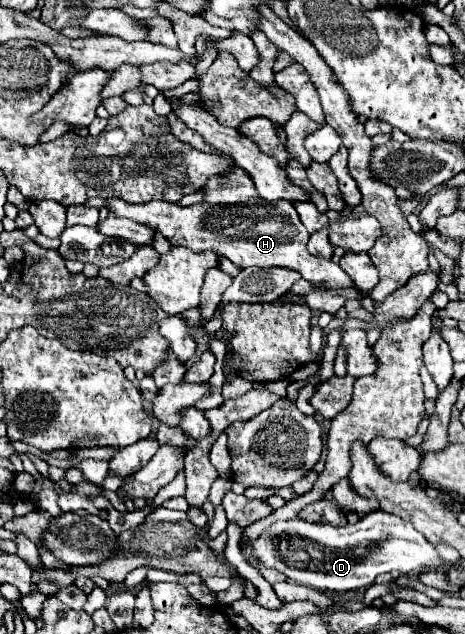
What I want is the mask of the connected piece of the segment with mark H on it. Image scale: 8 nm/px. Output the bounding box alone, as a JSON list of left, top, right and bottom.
[108,198,352,288]

